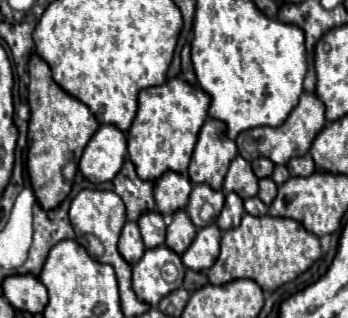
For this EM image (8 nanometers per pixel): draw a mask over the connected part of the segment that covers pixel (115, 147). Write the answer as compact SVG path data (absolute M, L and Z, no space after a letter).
M102 124L80 158L80 172L90 182L108 182L124 164L126 134L114 124Z

